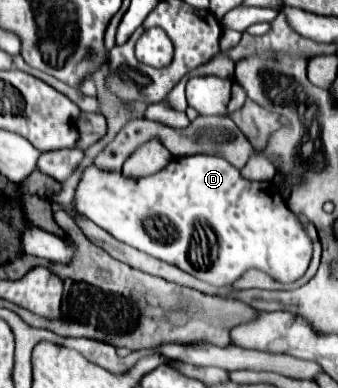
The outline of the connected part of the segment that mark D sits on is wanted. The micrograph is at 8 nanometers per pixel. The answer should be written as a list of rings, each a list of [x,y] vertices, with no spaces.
[[[220,156],[172,158],[164,170],[144,178],[124,178],[122,172],[100,170],[90,164],[76,186],[74,208],[120,242],[174,264],[212,286],[232,286],[250,268],[264,270],[278,282],[294,282],[304,276],[312,258],[312,240],[298,216],[288,210],[280,190],[272,182],[244,180],[238,168]]]

